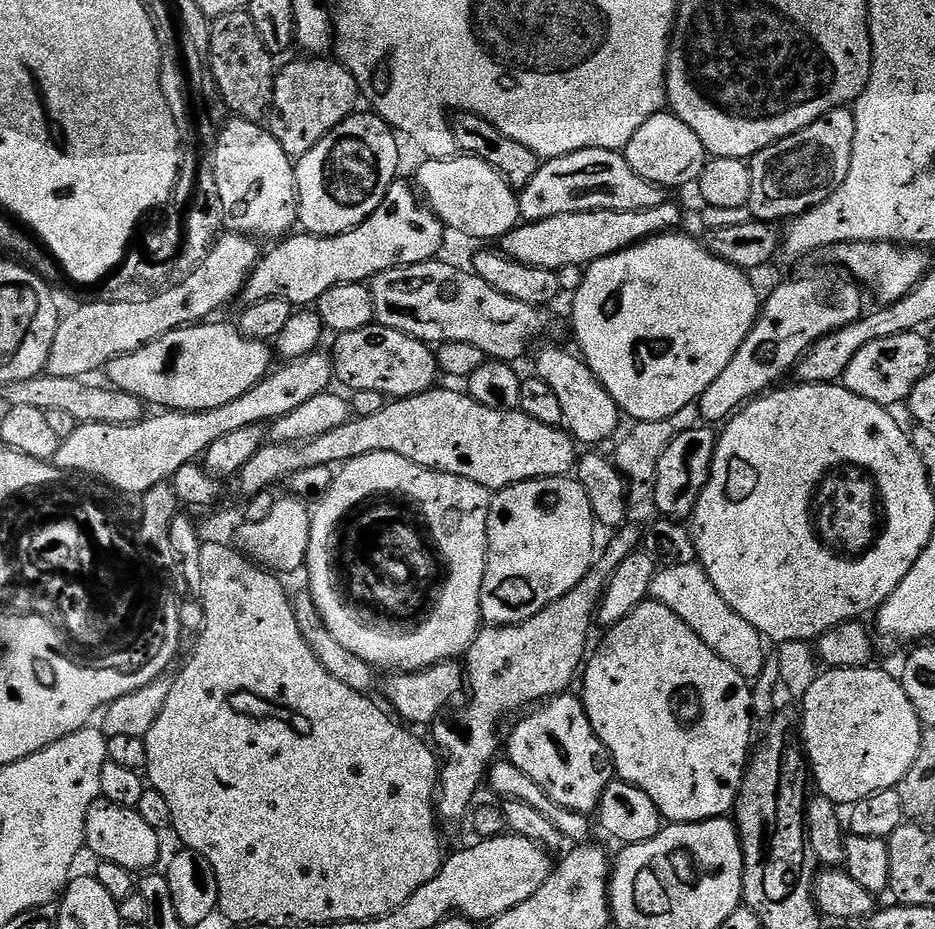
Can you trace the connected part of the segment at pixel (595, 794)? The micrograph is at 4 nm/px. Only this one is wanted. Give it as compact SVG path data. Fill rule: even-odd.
M572 695L554 696L524 714L529 716L521 715L508 736L506 756L522 774L534 778L558 806L592 814L599 809L602 794L614 779L612 755L592 729L583 699Z

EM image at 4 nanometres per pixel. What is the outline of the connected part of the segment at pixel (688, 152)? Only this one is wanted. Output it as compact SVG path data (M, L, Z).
M671 110L651 116L639 128L638 134L630 138L623 153L639 176L646 178L651 184L659 184L665 190L680 188L691 180L692 183L699 181L702 170L710 159L702 144L702 138L698 138L698 134Z

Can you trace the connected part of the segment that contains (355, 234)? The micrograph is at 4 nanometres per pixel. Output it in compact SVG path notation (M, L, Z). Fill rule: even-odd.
M398 178L390 186L378 210L374 210L366 222L348 232L337 236L289 234L283 237L269 256L268 253L261 255L244 286L243 303L257 304L266 298L284 296L294 306L312 306L322 298L322 294L326 294L326 290L339 284L363 284L391 268L405 268L437 259L441 255L446 226L431 207L422 203L413 185L409 184L404 178Z

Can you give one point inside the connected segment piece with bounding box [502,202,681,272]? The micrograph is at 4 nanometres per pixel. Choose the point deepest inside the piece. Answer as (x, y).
(579, 239)

